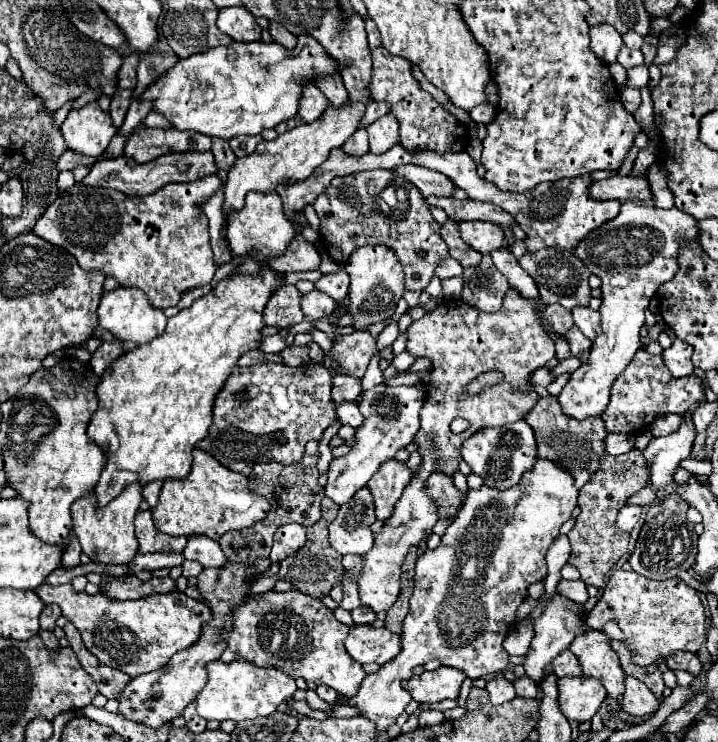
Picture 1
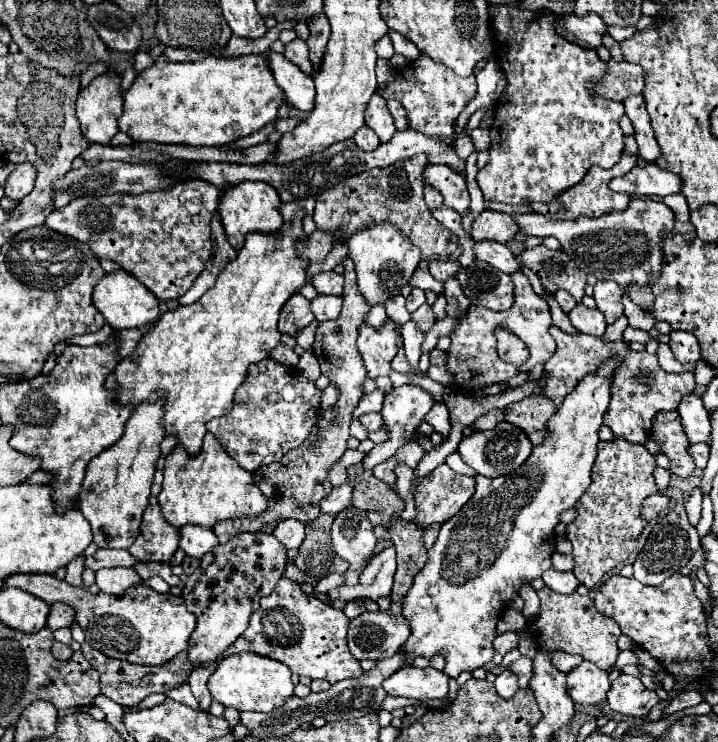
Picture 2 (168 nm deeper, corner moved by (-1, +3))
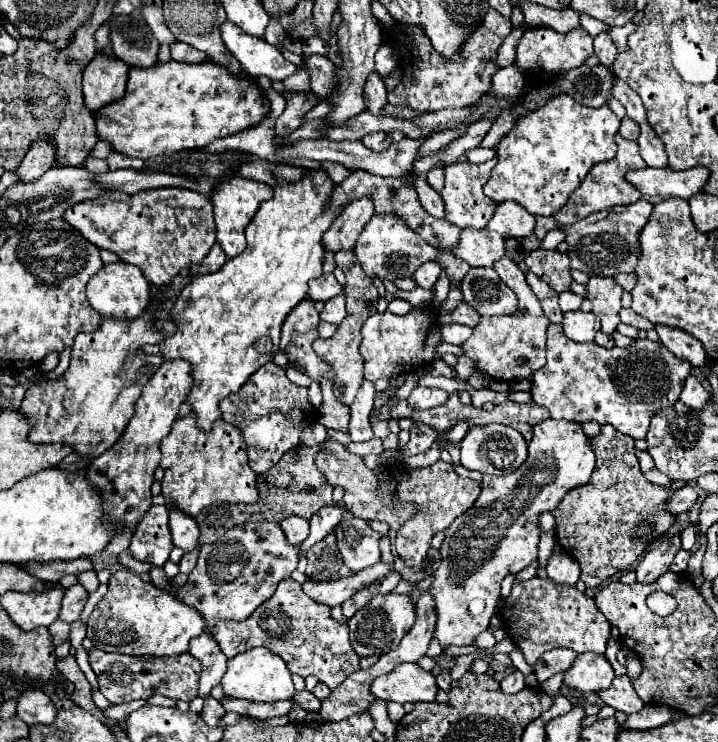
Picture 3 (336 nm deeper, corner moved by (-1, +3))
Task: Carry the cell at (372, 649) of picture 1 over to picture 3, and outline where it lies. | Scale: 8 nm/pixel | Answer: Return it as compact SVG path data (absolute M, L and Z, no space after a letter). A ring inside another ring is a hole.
M379 593L363 609L359 609L355 617L349 621L351 645L359 657L385 655L387 651L399 645L405 633L413 627L413 621L415 621L415 603L411 601L411 595L399 595L399 593L381 595Z

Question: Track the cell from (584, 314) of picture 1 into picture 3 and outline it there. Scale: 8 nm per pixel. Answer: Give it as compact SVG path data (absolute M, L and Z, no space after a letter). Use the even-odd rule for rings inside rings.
M569 311L563 315L563 331L565 335L575 341L575 343L587 343L593 341L597 331L601 329L599 317L593 313L583 313L583 311Z

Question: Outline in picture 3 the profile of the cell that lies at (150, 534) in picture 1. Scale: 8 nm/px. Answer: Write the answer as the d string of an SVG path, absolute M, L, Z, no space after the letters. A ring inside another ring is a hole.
M153 505L137 525L129 551L135 559L163 567L173 549L169 531L169 511L165 505Z

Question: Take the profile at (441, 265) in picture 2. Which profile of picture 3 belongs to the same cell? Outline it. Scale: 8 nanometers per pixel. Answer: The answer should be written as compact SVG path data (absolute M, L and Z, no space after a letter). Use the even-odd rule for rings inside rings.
M427 261L423 263L415 273L413 273L413 281L417 287L423 287L423 289L431 289L437 281L441 273L441 267L435 263L435 261Z

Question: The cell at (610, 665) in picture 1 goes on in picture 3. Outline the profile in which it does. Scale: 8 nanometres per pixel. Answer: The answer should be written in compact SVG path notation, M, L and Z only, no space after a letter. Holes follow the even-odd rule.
M533 577L529 581L513 583L511 595L503 599L499 611L503 629L509 631L511 641L521 649L525 661L533 665L545 651L567 647L575 653L605 653L611 635L611 623L595 607L595 601L567 583L555 583L549 577Z

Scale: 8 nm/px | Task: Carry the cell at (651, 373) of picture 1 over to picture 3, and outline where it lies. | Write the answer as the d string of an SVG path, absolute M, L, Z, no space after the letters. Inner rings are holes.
M549 325L547 363L531 375L531 395L537 405L549 409L551 419L609 423L623 435L645 439L649 419L679 399L689 373L691 365L683 359L675 359L661 343L635 339L633 345L625 349L603 349L595 343L569 341L559 325Z

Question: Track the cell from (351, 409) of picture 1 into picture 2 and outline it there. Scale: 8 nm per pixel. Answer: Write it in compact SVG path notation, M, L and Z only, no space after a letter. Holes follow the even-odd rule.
M365 413L359 417L359 421L363 421L363 427L367 431L379 431L381 429L381 415L379 413Z

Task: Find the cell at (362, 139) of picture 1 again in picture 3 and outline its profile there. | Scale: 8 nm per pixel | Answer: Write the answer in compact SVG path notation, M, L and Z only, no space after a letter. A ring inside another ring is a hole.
M371 133L363 137L363 145L369 147L371 151L385 151L393 143L389 133Z

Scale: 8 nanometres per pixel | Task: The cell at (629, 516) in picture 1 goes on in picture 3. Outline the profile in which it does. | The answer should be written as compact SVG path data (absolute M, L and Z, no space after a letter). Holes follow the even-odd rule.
M687 485L687 487L679 489L679 491L675 491L673 499L667 501L667 509L669 509L671 513L677 513L677 515L679 515L679 513L687 513L687 511L697 503L697 499L699 499L697 491L695 491L691 485Z

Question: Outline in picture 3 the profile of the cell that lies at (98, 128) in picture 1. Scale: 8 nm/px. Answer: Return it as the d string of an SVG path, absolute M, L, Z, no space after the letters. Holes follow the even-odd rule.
M111 51L97 53L89 67L83 71L83 95L85 105L91 111L121 99L125 95L125 83L129 65L117 59Z

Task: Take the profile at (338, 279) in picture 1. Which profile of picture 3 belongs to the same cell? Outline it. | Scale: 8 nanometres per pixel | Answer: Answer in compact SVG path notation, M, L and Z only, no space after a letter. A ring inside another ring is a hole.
M321 275L321 277L317 277L317 279L311 279L307 297L309 297L311 301L323 301L323 303L325 303L325 301L329 301L331 297L339 295L341 291L343 291L343 287L337 283L335 275Z

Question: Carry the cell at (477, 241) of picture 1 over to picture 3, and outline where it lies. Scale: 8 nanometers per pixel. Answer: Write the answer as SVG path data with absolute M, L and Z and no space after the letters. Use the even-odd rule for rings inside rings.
M499 203L493 219L487 225L489 231L497 231L501 237L527 237L535 229L535 215L523 211L519 203Z

